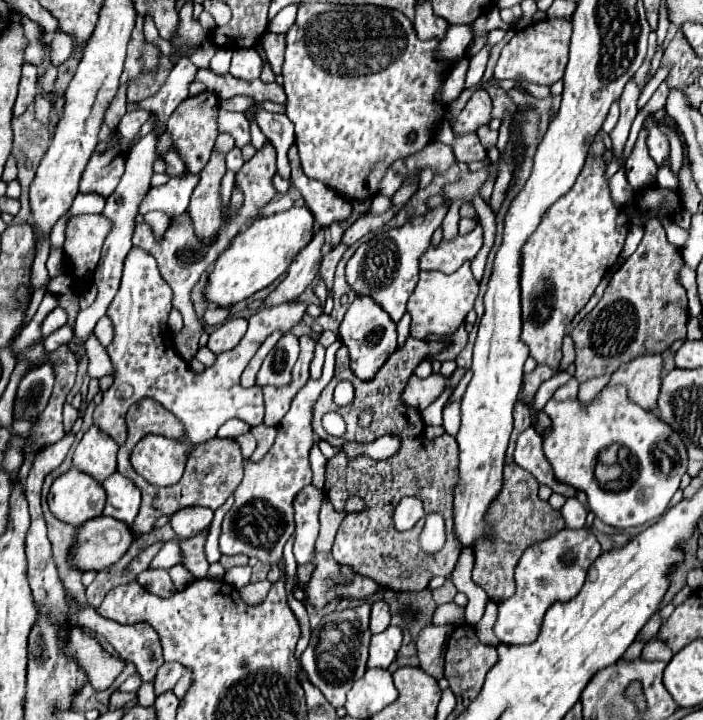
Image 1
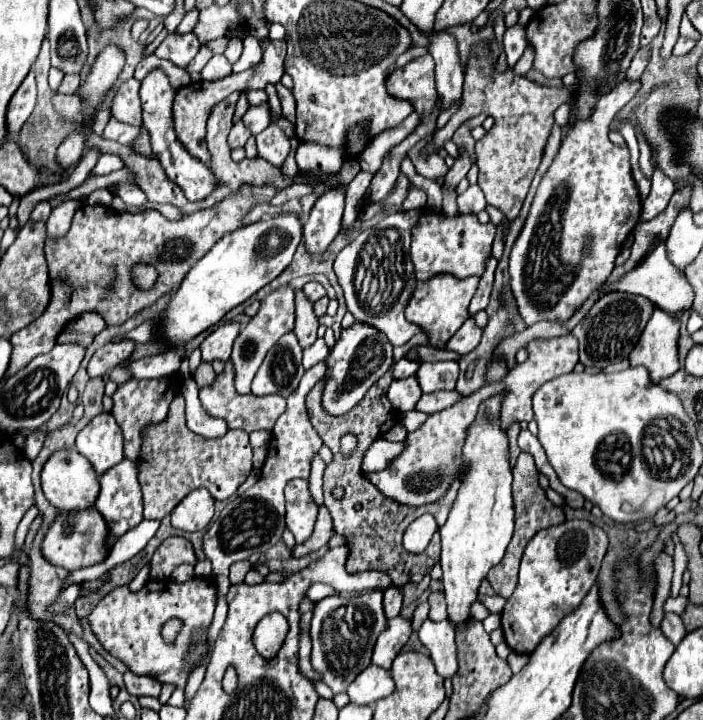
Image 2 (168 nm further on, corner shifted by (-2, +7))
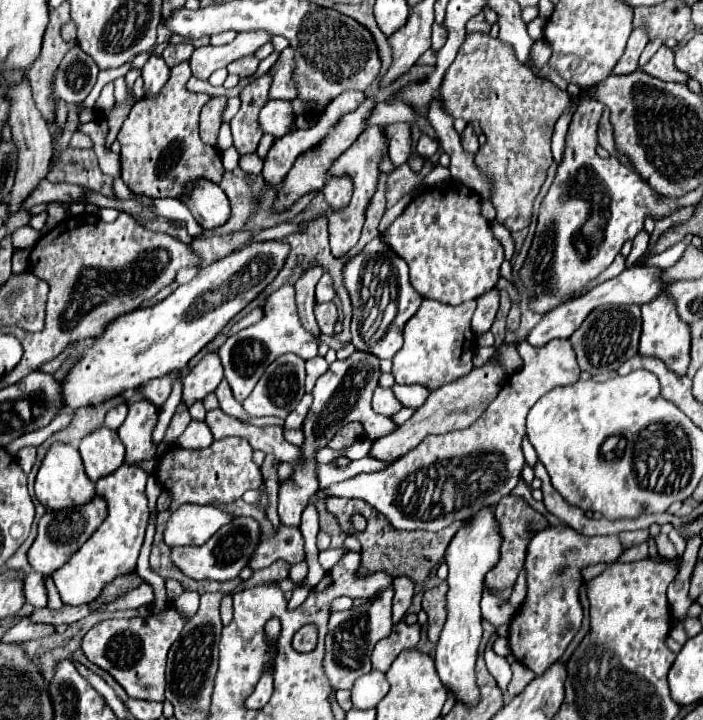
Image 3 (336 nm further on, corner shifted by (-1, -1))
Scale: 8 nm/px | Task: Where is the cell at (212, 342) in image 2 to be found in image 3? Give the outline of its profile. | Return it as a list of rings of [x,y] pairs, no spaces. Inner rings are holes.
[[[218,350],[208,352],[184,378],[182,398],[190,406],[194,400],[202,400],[208,392],[214,392],[220,380],[224,378],[222,362],[218,360]]]

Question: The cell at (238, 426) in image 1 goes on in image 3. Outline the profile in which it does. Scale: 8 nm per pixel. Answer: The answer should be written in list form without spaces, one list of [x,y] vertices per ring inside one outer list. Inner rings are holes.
[[[192,420],[176,444],[180,448],[208,448],[212,442],[214,436],[210,434],[208,424],[204,420]]]

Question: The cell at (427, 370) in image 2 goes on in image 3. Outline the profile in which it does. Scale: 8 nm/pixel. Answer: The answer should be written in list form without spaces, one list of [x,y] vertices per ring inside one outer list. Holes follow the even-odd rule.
[[[396,384],[392,390],[394,390],[396,398],[408,408],[420,408],[420,404],[426,402],[426,398],[430,396],[430,390],[428,388],[420,388],[420,384],[410,384],[410,386]]]

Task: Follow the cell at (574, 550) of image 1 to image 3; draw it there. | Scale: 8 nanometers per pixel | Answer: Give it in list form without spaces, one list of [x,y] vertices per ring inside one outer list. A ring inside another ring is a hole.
[[[548,526],[530,540],[524,562],[528,590],[508,630],[510,650],[520,664],[528,666],[534,674],[542,674],[564,654],[582,624],[584,608],[578,598],[584,582],[582,570],[600,562],[614,562],[622,550],[624,546],[618,536],[584,536],[570,526]]]

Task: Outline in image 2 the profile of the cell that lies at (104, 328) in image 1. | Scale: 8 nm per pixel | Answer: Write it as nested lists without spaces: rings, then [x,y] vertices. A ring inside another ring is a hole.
[[[87,314],[87,316],[81,316],[75,322],[71,322],[69,328],[77,330],[77,332],[91,334],[91,336],[97,336],[101,330],[105,330],[105,322],[101,318],[97,318],[97,316],[93,316],[93,314]]]

